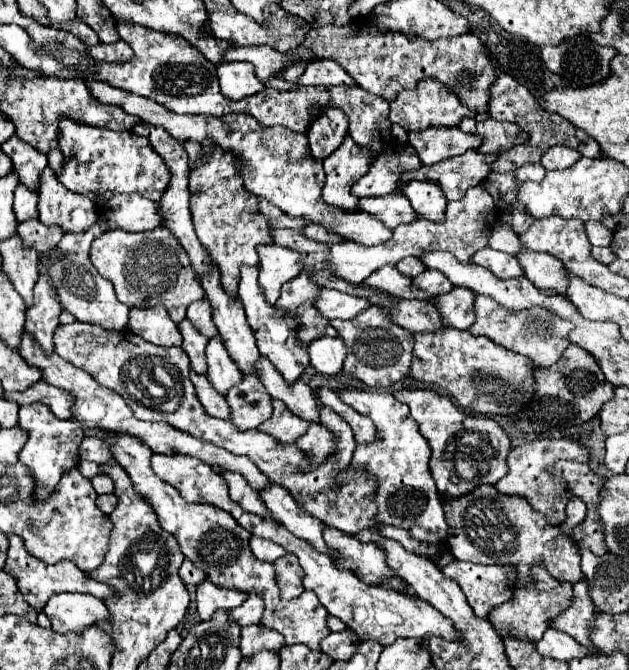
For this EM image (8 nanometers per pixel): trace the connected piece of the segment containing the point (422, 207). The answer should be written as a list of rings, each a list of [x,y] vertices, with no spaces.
[[[408,182],[402,186],[402,194],[410,200],[414,212],[426,220],[442,222],[444,220],[444,208],[446,208],[446,196],[442,194],[440,186],[434,182]]]

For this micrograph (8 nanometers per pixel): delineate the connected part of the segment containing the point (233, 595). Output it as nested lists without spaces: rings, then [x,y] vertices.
[[[202,582],[196,588],[196,604],[198,604],[198,616],[202,622],[208,622],[214,612],[218,610],[232,610],[240,606],[248,594],[238,590],[226,590],[218,588],[212,582]]]

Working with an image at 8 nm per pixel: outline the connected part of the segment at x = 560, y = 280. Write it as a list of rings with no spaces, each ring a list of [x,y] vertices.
[[[526,248],[516,258],[518,258],[522,270],[526,272],[526,278],[536,288],[552,290],[560,296],[566,296],[568,272],[562,266],[562,262],[558,262],[558,258],[554,258],[550,254],[542,254],[542,252],[530,252]]]

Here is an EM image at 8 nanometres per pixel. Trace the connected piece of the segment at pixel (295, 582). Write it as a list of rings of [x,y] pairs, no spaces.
[[[286,554],[284,558],[280,558],[278,562],[274,562],[276,574],[278,574],[278,586],[282,590],[282,598],[296,598],[298,594],[304,592],[302,586],[302,578],[304,578],[304,570],[298,566],[298,558],[294,558],[294,554]]]

